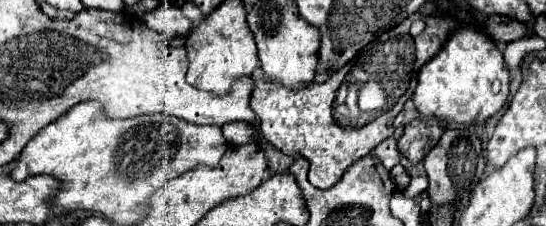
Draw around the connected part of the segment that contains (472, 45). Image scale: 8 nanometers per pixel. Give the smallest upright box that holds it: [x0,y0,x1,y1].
[412,27,510,123]

